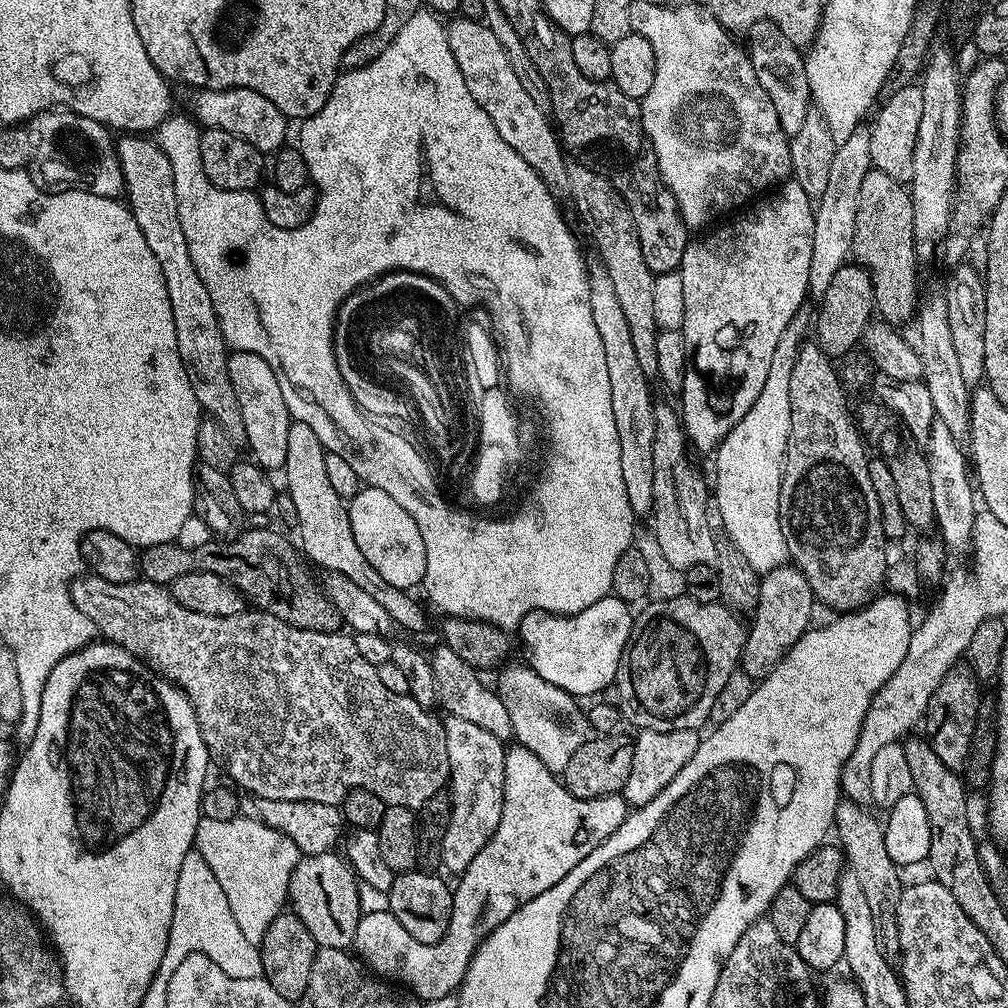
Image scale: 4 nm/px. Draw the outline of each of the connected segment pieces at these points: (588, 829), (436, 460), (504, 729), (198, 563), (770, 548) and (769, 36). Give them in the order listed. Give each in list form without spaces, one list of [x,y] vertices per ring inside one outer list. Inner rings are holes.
[[[526,746],[509,747],[505,751],[506,758],[506,786],[504,787],[504,805],[502,806],[502,818],[498,818],[498,828],[494,834],[490,834],[490,840],[482,850],[478,850],[474,862],[466,866],[464,872],[459,873],[457,884],[452,888],[452,917],[446,934],[438,942],[427,944],[418,942],[407,930],[402,930],[402,922],[394,918],[392,912],[382,912],[361,915],[358,922],[358,930],[354,934],[352,948],[355,955],[377,977],[385,981],[397,980],[409,988],[411,995],[421,1002],[437,1000],[453,995],[464,981],[466,970],[470,966],[470,958],[478,950],[478,946],[492,933],[510,914],[514,914],[526,902],[538,898],[550,886],[562,882],[586,854],[590,854],[622,822],[627,818],[630,805],[625,802],[623,795],[599,796],[593,800],[574,798],[570,790],[566,790],[563,779],[557,773],[549,770],[545,764],[544,756],[532,752]]]
[[[421,10],[421,11],[419,11],[419,12],[416,12],[416,13],[414,13],[414,14],[413,14],[413,15],[412,15],[412,17],[411,17],[411,18],[410,18],[410,22],[406,22],[406,26],[402,26],[402,30],[398,30],[398,34],[397,34],[397,35],[396,35],[396,36],[395,36],[395,38],[394,38],[394,39],[393,39],[393,40],[391,40],[391,41],[390,41],[390,42],[389,42],[389,43],[388,43],[388,45],[387,45],[387,46],[386,46],[386,50],[382,50],[382,54],[378,54],[378,56],[377,56],[377,57],[376,57],[376,58],[374,58],[374,60],[373,60],[373,61],[372,61],[372,62],[370,62],[370,63],[369,63],[369,64],[366,64],[366,65],[364,65],[364,66],[362,66],[362,67],[361,67],[361,68],[359,68],[359,69],[358,69],[358,70],[350,70],[350,71],[349,71],[349,72],[346,72],[346,71],[341,71],[341,72],[340,72],[340,73],[339,73],[339,75],[337,75],[337,78],[336,78],[336,85],[335,85],[335,86],[334,86],[334,87],[333,87],[333,88],[332,88],[332,93],[330,93],[330,95],[328,95],[328,97],[327,97],[327,98],[326,98],[326,106],[322,106],[322,110],[318,110],[318,114],[314,114],[314,115],[313,115],[313,116],[311,116],[311,118],[310,118],[310,119],[308,119],[308,120],[305,120],[305,121],[303,121],[303,123],[301,123],[301,124],[300,124],[300,125],[299,125],[299,128],[300,128],[300,141],[298,141],[298,147],[299,147],[299,149],[300,149],[300,153],[301,153],[301,154],[302,154],[302,158],[306,158],[306,166],[307,166],[307,167],[308,167],[308,178],[309,178],[309,181],[311,181],[311,183],[312,183],[312,184],[313,184],[313,185],[314,185],[314,187],[315,187],[315,189],[316,189],[316,191],[317,191],[317,194],[316,194],[316,208],[315,208],[315,210],[313,210],[313,211],[312,211],[312,217],[310,217],[310,219],[308,219],[308,221],[307,221],[307,222],[305,222],[305,223],[304,223],[304,224],[303,224],[303,225],[302,225],[302,226],[298,226],[298,227],[297,227],[297,228],[279,228],[279,227],[278,227],[278,226],[274,226],[274,225],[273,225],[273,224],[270,224],[270,223],[268,223],[268,219],[267,219],[267,218],[266,218],[266,214],[265,214],[265,213],[264,213],[264,211],[263,211],[263,210],[262,210],[262,202],[261,202],[261,201],[260,201],[260,198],[259,198],[259,195],[257,195],[257,193],[256,193],[256,192],[255,192],[255,191],[252,191],[252,190],[249,190],[249,191],[247,191],[247,192],[226,192],[226,198],[224,198],[224,191],[222,191],[222,189],[221,189],[221,188],[216,188],[216,187],[215,187],[215,186],[214,186],[214,185],[213,185],[213,184],[212,184],[212,183],[211,183],[211,182],[210,182],[210,178],[206,178],[206,174],[205,174],[205,173],[204,173],[204,171],[203,171],[203,170],[202,170],[202,158],[201,158],[201,157],[200,157],[200,134],[201,134],[201,129],[200,129],[200,128],[199,128],[199,127],[198,127],[198,125],[197,125],[197,123],[196,123],[196,121],[195,121],[195,119],[193,119],[193,117],[192,117],[192,116],[191,116],[191,115],[188,115],[188,114],[185,114],[185,116],[176,116],[176,115],[177,115],[177,114],[169,114],[169,116],[167,116],[167,118],[166,118],[166,119],[165,119],[165,120],[164,120],[164,121],[162,121],[162,122],[161,122],[161,123],[160,123],[160,127],[159,127],[159,128],[157,128],[157,129],[155,129],[155,132],[154,132],[154,139],[155,139],[155,142],[156,142],[156,144],[157,144],[157,146],[158,146],[158,147],[159,147],[159,148],[160,148],[160,149],[161,149],[161,150],[162,150],[162,154],[166,154],[166,158],[170,158],[170,170],[171,170],[171,171],[172,171],[172,173],[173,173],[173,174],[174,174],[174,194],[175,194],[175,195],[176,195],[176,197],[177,197],[177,198],[178,198],[178,218],[179,218],[179,219],[180,219],[180,221],[181,221],[181,222],[182,222],[182,232],[183,232],[183,233],[185,233],[185,234],[186,234],[186,246],[187,246],[187,247],[188,247],[188,249],[189,249],[189,250],[190,250],[190,254],[191,254],[191,255],[192,255],[192,261],[193,261],[193,262],[194,262],[194,270],[198,270],[198,271],[199,271],[199,272],[200,272],[200,277],[201,277],[201,278],[202,278],[202,282],[203,282],[203,284],[205,284],[205,285],[206,285],[206,290],[207,290],[207,291],[208,291],[208,293],[210,293],[210,302],[214,302],[214,314],[218,314],[218,322],[219,322],[219,323],[220,323],[220,327],[221,327],[221,328],[223,328],[223,329],[224,329],[224,340],[225,340],[225,342],[227,342],[227,343],[228,343],[228,347],[229,347],[229,349],[232,349],[232,350],[235,350],[235,351],[238,351],[238,352],[253,352],[253,353],[254,353],[254,354],[258,354],[258,355],[259,355],[259,356],[260,356],[260,357],[262,357],[262,359],[263,359],[263,360],[265,360],[265,361],[266,361],[266,362],[267,362],[267,364],[268,364],[268,365],[269,365],[269,366],[270,366],[270,370],[274,370],[274,378],[278,378],[278,387],[280,387],[280,388],[281,388],[281,390],[282,390],[282,398],[286,398],[286,406],[287,406],[287,407],[288,407],[288,413],[289,413],[289,414],[291,414],[291,416],[292,416],[292,417],[293,417],[293,418],[294,418],[294,420],[295,420],[295,422],[306,422],[306,426],[310,426],[310,430],[314,430],[314,435],[316,435],[316,437],[317,437],[317,438],[318,438],[318,442],[319,442],[319,443],[320,443],[320,444],[321,444],[321,445],[322,445],[322,447],[323,447],[323,448],[324,448],[324,451],[325,451],[325,452],[334,452],[334,453],[336,453],[336,454],[338,454],[338,458],[342,458],[342,459],[344,459],[344,461],[345,461],[345,462],[347,462],[347,463],[348,463],[348,464],[349,464],[349,466],[351,466],[351,468],[352,468],[352,469],[354,469],[354,474],[358,474],[358,478],[359,478],[359,479],[360,479],[360,481],[361,481],[361,482],[363,482],[363,483],[364,483],[364,484],[365,484],[365,485],[367,485],[367,487],[369,487],[369,488],[377,488],[377,489],[378,489],[378,490],[386,490],[386,494],[390,494],[390,498],[394,498],[394,502],[398,502],[398,506],[402,506],[402,510],[406,510],[406,514],[410,514],[410,518],[414,518],[414,522],[416,522],[416,523],[417,523],[417,524],[418,524],[418,534],[422,534],[422,542],[423,542],[423,543],[424,543],[424,545],[425,545],[425,546],[426,546],[426,574],[425,574],[425,575],[424,575],[424,583],[423,583],[423,585],[422,585],[422,588],[423,588],[423,591],[424,591],[424,590],[426,590],[426,591],[428,591],[428,592],[432,592],[432,600],[433,600],[433,602],[434,602],[434,603],[436,603],[436,604],[437,604],[437,606],[438,606],[438,607],[440,607],[440,608],[441,608],[441,610],[442,610],[442,611],[441,611],[441,613],[443,613],[443,615],[444,615],[444,616],[461,616],[461,617],[462,617],[462,618],[470,618],[470,619],[471,619],[471,620],[485,620],[485,621],[486,621],[486,623],[488,623],[488,624],[493,624],[493,626],[494,626],[494,627],[495,627],[495,628],[501,628],[501,627],[503,627],[503,626],[509,626],[509,625],[508,625],[508,624],[512,624],[512,626],[516,626],[516,625],[519,625],[519,622],[520,622],[520,618],[521,618],[521,617],[522,617],[522,616],[524,616],[524,615],[526,615],[526,613],[527,613],[527,612],[528,612],[528,610],[530,610],[530,611],[544,611],[544,610],[546,610],[546,609],[549,609],[549,610],[554,610],[554,611],[555,611],[555,613],[556,613],[556,614],[557,614],[557,615],[559,615],[559,616],[570,616],[570,615],[574,615],[574,613],[576,613],[576,612],[577,612],[577,609],[582,609],[582,608],[584,608],[584,607],[588,607],[588,606],[590,606],[590,604],[591,604],[591,603],[594,603],[594,602],[598,602],[598,600],[599,600],[599,599],[600,599],[600,598],[601,598],[601,595],[602,595],[602,594],[608,594],[608,593],[611,593],[611,590],[612,590],[612,579],[613,579],[613,578],[614,578],[614,565],[616,565],[616,563],[617,563],[617,562],[618,562],[618,558],[622,558],[622,554],[623,554],[623,553],[624,553],[624,550],[625,550],[625,547],[626,547],[626,546],[628,546],[628,545],[631,545],[631,544],[632,544],[632,543],[633,543],[633,540],[632,540],[632,523],[634,523],[634,517],[633,517],[633,514],[632,514],[632,511],[631,511],[631,510],[630,510],[630,502],[629,502],[629,501],[628,501],[628,499],[627,499],[627,498],[626,498],[626,485],[625,485],[625,483],[623,483],[623,482],[622,482],[622,457],[621,457],[621,451],[622,451],[622,449],[621,449],[621,448],[619,448],[619,446],[618,446],[618,426],[614,426],[614,406],[612,406],[612,405],[611,405],[611,404],[610,404],[610,378],[609,378],[609,376],[608,376],[608,373],[607,373],[607,371],[606,371],[606,350],[602,350],[602,338],[600,338],[600,337],[599,337],[599,336],[598,336],[598,329],[597,329],[597,327],[596,327],[596,325],[595,325],[595,324],[594,324],[594,314],[592,314],[592,313],[591,313],[591,310],[590,310],[590,290],[589,290],[589,289],[588,289],[588,273],[589,273],[589,271],[590,271],[590,268],[589,268],[589,265],[587,265],[587,266],[586,266],[586,265],[584,265],[584,256],[583,256],[583,254],[582,254],[582,253],[580,253],[580,248],[579,248],[579,246],[578,246],[578,245],[576,245],[576,236],[575,236],[575,234],[574,234],[574,233],[572,233],[572,232],[571,232],[571,230],[570,230],[570,229],[568,229],[568,224],[567,224],[567,222],[566,222],[566,221],[564,221],[564,216],[563,216],[563,214],[562,214],[562,213],[560,213],[560,208],[559,208],[559,206],[558,206],[558,205],[556,205],[556,200],[555,200],[555,198],[554,198],[554,197],[552,197],[552,192],[553,192],[553,189],[552,189],[552,188],[551,188],[551,187],[550,187],[550,186],[549,186],[549,184],[547,184],[547,182],[546,182],[546,181],[545,181],[545,180],[544,180],[544,179],[542,179],[542,178],[541,178],[541,176],[539,176],[539,175],[538,175],[538,174],[537,174],[537,172],[536,172],[536,171],[534,171],[534,169],[533,169],[533,168],[532,168],[532,167],[531,167],[531,166],[530,166],[530,162],[526,162],[526,158],[522,158],[522,154],[518,154],[518,150],[513,150],[513,148],[511,148],[511,147],[510,147],[510,146],[506,146],[506,142],[504,142],[504,141],[503,141],[503,140],[502,140],[502,134],[498,134],[498,130],[494,130],[494,122],[490,122],[490,114],[486,114],[486,113],[485,113],[485,112],[482,112],[482,111],[481,111],[481,110],[480,110],[480,107],[478,107],[478,106],[477,106],[477,105],[476,105],[476,104],[474,104],[474,103],[473,103],[473,102],[472,102],[472,95],[471,95],[471,94],[470,94],[470,90],[469,90],[469,89],[468,89],[468,87],[467,87],[467,86],[466,86],[466,78],[462,78],[462,70],[458,70],[458,62],[454,62],[454,54],[450,54],[450,42],[449,42],[449,41],[448,41],[448,30],[447,30],[447,27],[445,27],[445,25],[444,25],[444,24],[443,24],[443,23],[442,23],[442,20],[441,20],[441,24],[440,24],[440,20],[441,20],[441,17],[440,17],[440,16],[439,16],[439,15],[436,15],[436,14],[433,14],[433,13],[431,13],[431,12],[429,12],[429,11],[427,11],[427,10]],[[446,294],[454,294],[454,296],[456,296],[456,298],[460,298],[460,300],[462,300],[462,302],[486,302],[486,304],[490,304],[490,308],[492,308],[492,312],[494,312],[494,316],[496,316],[496,320],[498,320],[498,326],[500,326],[500,330],[502,330],[502,332],[504,332],[504,336],[506,336],[506,342],[508,342],[508,352],[510,352],[510,368],[512,368],[512,378],[514,378],[514,382],[516,382],[516,386],[518,386],[518,388],[478,388],[478,386],[476,386],[476,384],[474,384],[474,382],[472,382],[472,380],[470,380],[470,378],[468,378],[468,376],[466,376],[466,372],[464,372],[464,370],[462,370],[462,364],[456,364],[456,362],[460,362],[460,358],[454,358],[454,350],[452,350],[452,346],[450,346],[450,340],[452,340],[452,338],[450,338],[450,336],[452,336],[452,334],[450,334],[450,332],[452,332],[452,304],[450,304],[450,300],[448,300],[448,296],[446,296]],[[412,450],[414,450],[414,452],[416,452],[416,454],[418,454],[418,456],[420,456],[420,460],[422,460],[422,464],[424,464],[424,466],[426,466],[426,468],[420,468],[420,460],[412,460]],[[398,472],[400,472],[400,480],[392,480],[392,476],[394,476],[394,475],[396,475],[396,474],[397,474],[397,473],[398,473]],[[466,524],[470,524],[470,530],[468,530],[468,534],[466,534],[466,538],[464,538],[464,542],[462,542],[462,546],[460,546],[460,550],[458,550],[458,570],[454,570],[454,572],[452,572],[452,556],[454,556],[454,552],[456,552],[456,546],[458,546],[458,542],[460,542],[460,538],[462,538],[462,534],[464,534],[464,530],[466,530]]]
[[[437,643],[437,648],[430,652],[432,669],[434,670],[434,682],[436,683],[436,695],[439,703],[444,703],[444,712],[450,716],[467,718],[469,722],[475,722],[482,726],[482,730],[490,730],[494,738],[505,742],[513,739],[512,711],[504,705],[504,697],[499,691],[491,692],[486,685],[480,681],[481,673],[470,667],[449,644]]]
[[[250,528],[241,531],[239,536],[214,538],[210,542],[206,542],[206,546],[198,546],[195,550],[186,550],[175,542],[155,544],[143,549],[139,553],[140,576],[155,584],[171,586],[174,578],[178,578],[181,574],[190,574],[191,572],[218,574],[218,578],[226,578],[226,582],[230,582],[230,586],[238,589],[253,609],[266,614],[274,614],[274,618],[282,618],[282,622],[286,622],[290,626],[298,626],[302,630],[341,631],[342,621],[334,602],[330,602],[330,598],[324,593],[321,581],[312,577],[313,569],[306,563],[305,557],[298,551],[297,545],[293,541],[292,545],[282,533],[275,532],[272,528]]]
[[[805,302],[790,318],[774,348],[773,361],[758,399],[714,453],[714,503],[720,511],[722,530],[738,546],[742,558],[760,574],[785,567],[790,560],[780,525],[781,474],[790,432],[790,375],[813,320],[813,305],[811,308],[811,303]]]
[[[760,20],[747,33],[746,51],[754,66],[754,74],[766,90],[770,102],[774,102],[774,110],[778,110],[778,122],[784,135],[791,138],[798,134],[802,122],[812,104],[812,91],[806,78],[806,66],[801,49],[797,48],[782,34],[782,30],[769,20]]]

